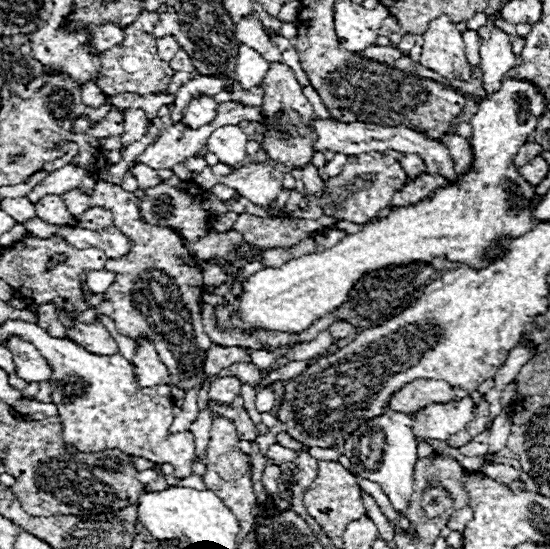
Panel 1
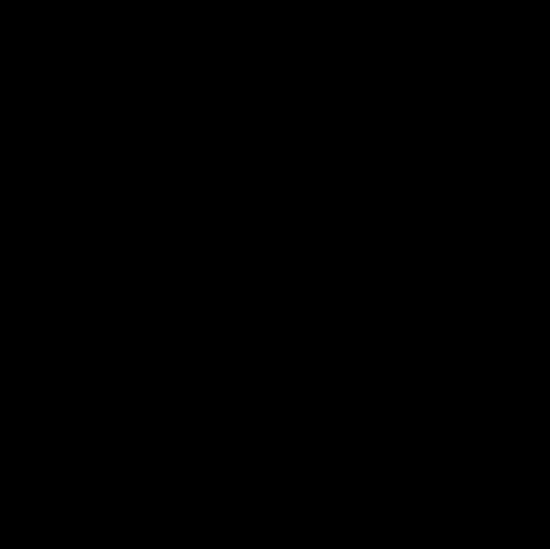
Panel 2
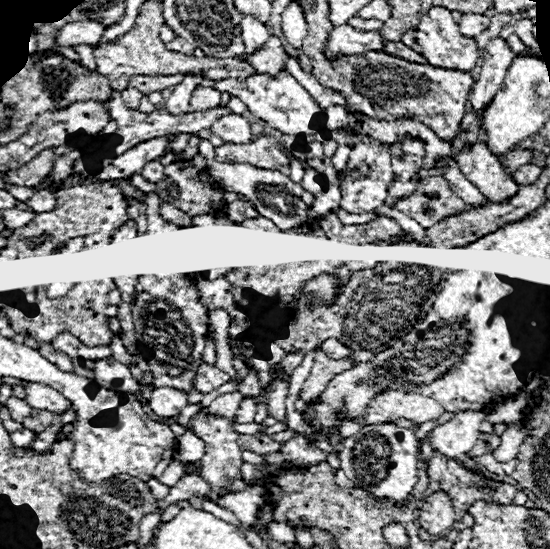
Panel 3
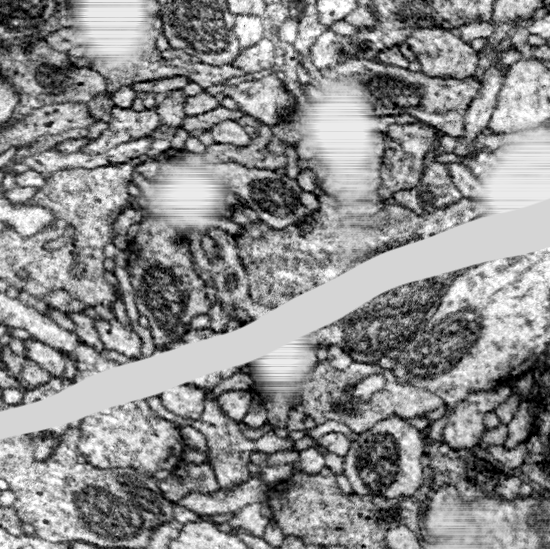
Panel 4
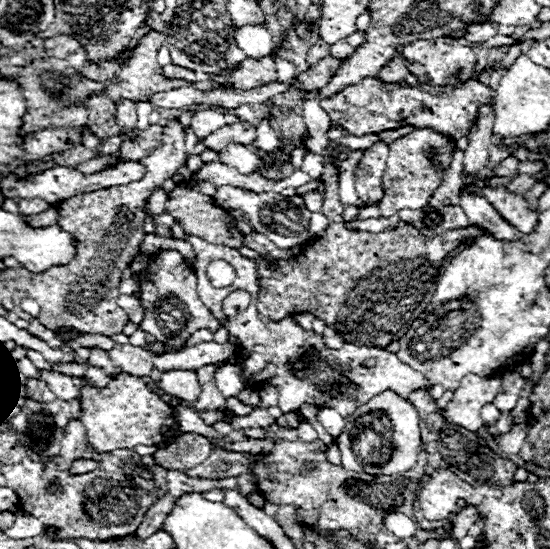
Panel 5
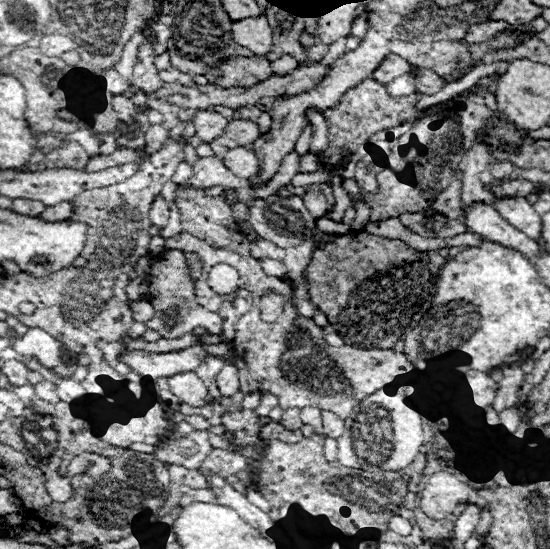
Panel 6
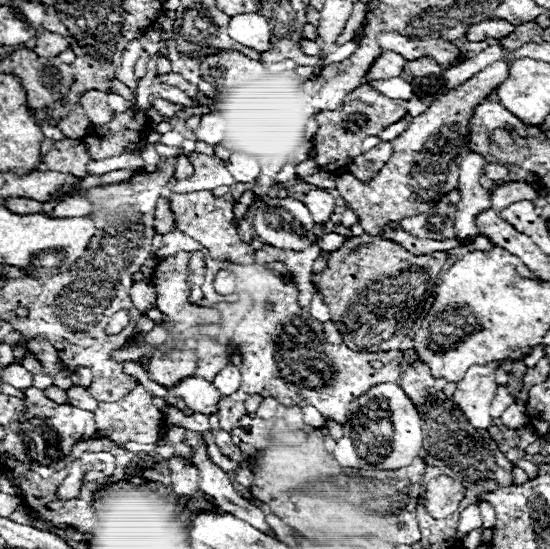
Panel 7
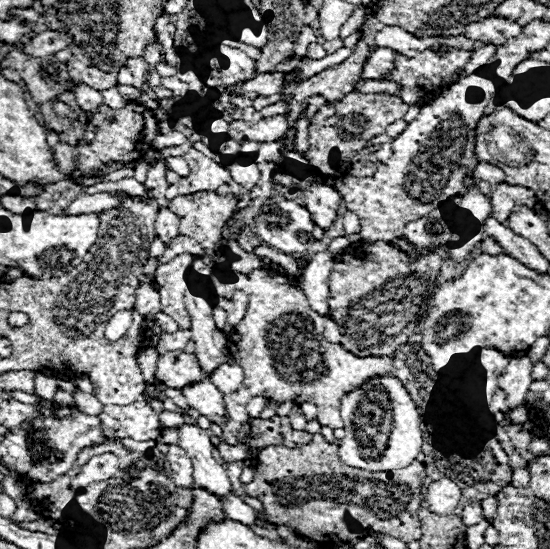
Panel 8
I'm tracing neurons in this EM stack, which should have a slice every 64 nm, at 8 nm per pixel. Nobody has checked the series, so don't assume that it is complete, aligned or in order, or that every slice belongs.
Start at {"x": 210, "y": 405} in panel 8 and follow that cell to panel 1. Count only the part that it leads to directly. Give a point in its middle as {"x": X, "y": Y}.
{"x": 151, "y": 372}

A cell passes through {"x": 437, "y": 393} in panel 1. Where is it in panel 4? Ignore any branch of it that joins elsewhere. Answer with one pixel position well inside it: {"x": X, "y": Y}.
{"x": 322, "y": 393}

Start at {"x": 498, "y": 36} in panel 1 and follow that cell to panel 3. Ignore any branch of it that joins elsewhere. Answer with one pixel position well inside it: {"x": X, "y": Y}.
{"x": 497, "y": 56}

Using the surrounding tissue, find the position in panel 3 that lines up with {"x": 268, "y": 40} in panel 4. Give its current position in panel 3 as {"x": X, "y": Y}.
{"x": 274, "y": 36}

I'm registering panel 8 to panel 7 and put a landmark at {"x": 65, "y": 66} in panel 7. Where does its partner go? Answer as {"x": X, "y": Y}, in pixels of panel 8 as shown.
{"x": 65, "y": 66}

